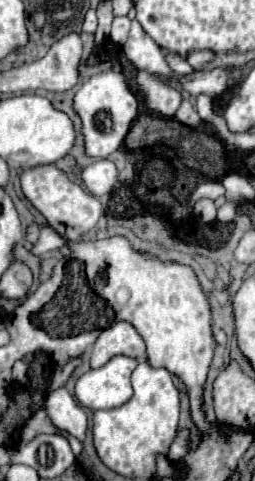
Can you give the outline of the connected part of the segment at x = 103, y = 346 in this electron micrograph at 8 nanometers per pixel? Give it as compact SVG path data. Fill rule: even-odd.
M115 322L101 332L97 342L93 344L91 368L101 368L117 354L133 356L139 360L145 358L145 342L129 322Z

